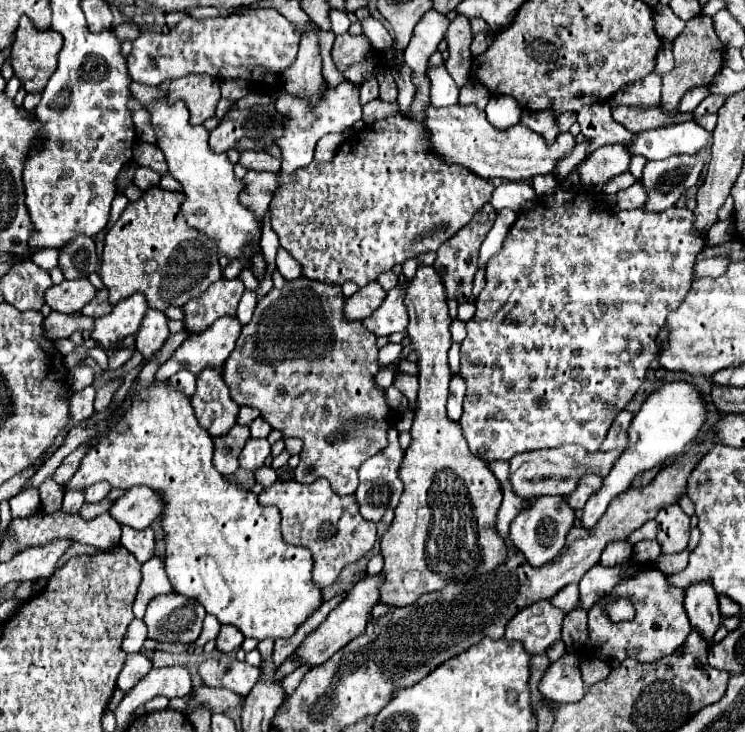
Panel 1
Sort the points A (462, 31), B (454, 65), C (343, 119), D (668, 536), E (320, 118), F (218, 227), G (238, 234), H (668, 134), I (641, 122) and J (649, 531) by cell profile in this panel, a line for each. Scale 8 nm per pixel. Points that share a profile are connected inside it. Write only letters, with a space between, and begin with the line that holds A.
A B
C E
D
F G
H
I
J

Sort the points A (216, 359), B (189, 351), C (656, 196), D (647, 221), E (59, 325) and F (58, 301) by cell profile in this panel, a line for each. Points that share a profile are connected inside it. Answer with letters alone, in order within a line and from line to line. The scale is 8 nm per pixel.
A B
C
D
E
F

